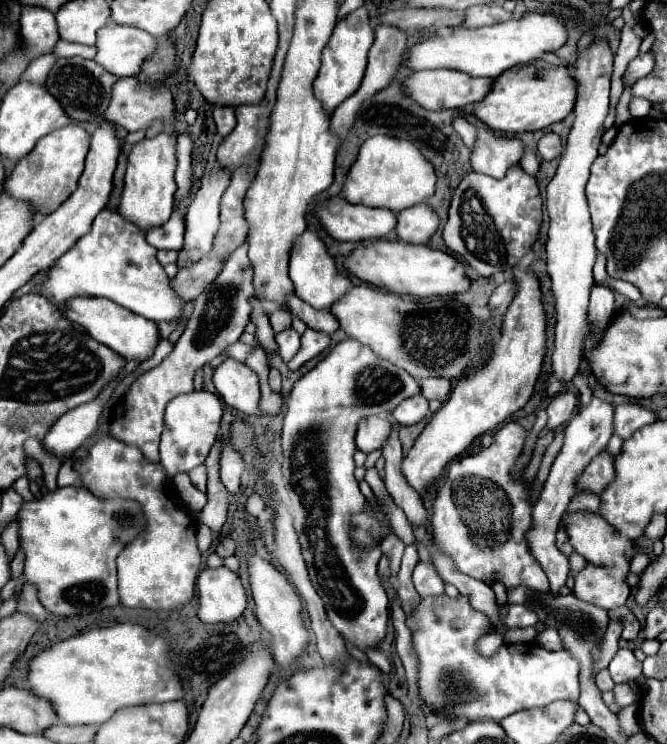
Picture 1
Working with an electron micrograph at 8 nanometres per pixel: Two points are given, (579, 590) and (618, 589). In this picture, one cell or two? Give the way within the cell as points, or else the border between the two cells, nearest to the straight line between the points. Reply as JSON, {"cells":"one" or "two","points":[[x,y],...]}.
{"cells":"one","points":[[600,591]]}

